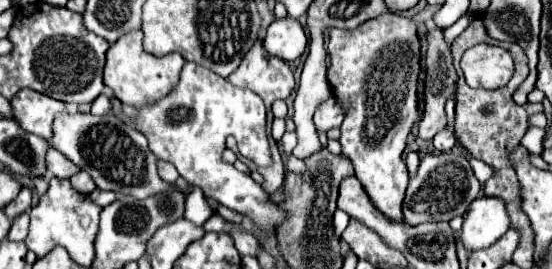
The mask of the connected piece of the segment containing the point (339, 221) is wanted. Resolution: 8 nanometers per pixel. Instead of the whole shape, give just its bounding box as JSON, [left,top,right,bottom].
[334,209,350,237]

